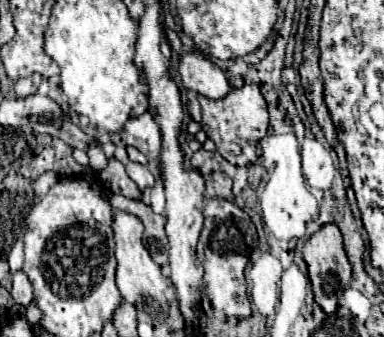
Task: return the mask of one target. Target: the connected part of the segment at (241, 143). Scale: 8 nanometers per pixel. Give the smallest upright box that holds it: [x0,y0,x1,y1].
[198,85,268,165]

